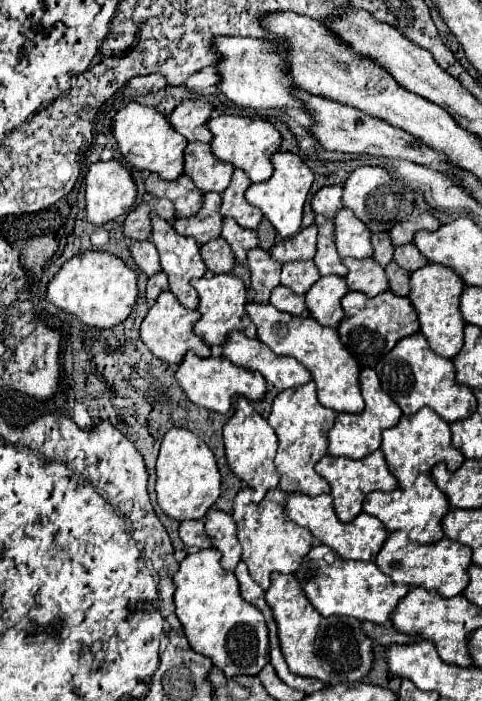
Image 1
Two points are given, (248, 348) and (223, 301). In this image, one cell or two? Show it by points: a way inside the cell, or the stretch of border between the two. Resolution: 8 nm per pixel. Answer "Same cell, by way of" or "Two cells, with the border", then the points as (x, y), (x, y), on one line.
Two cells, with the border (217, 349), (220, 345), (225, 344), (226, 337), (229, 334), (231, 334), (233, 330), (244, 332), (244, 335), (246, 335), (246, 337), (257, 338)

